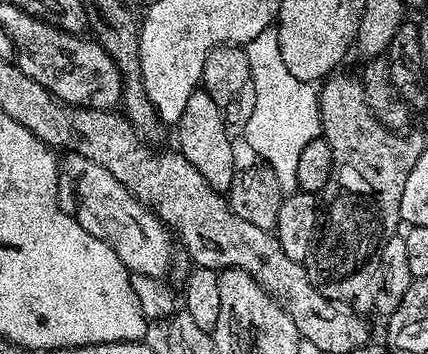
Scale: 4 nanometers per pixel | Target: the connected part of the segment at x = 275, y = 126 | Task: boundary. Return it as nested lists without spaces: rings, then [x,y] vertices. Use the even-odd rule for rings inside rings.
[[[269,27],[262,35],[254,35],[247,45],[250,75],[254,79],[254,112],[242,130],[247,145],[269,165],[278,177],[279,187],[287,195],[297,192],[297,169],[302,150],[321,136],[318,89],[315,84],[294,79],[282,60],[278,47],[278,31]]]

